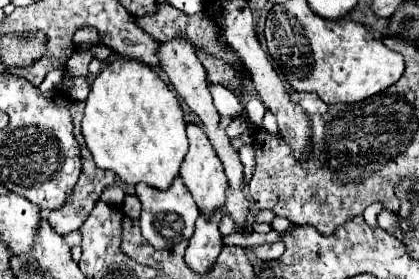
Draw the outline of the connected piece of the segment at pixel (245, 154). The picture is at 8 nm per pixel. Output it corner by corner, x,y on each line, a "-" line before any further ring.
246,143
240,147
240,159
242,159
242,165
244,165
244,177
246,177
246,183
250,183
250,177
252,177
252,169
254,169
254,145
252,143

